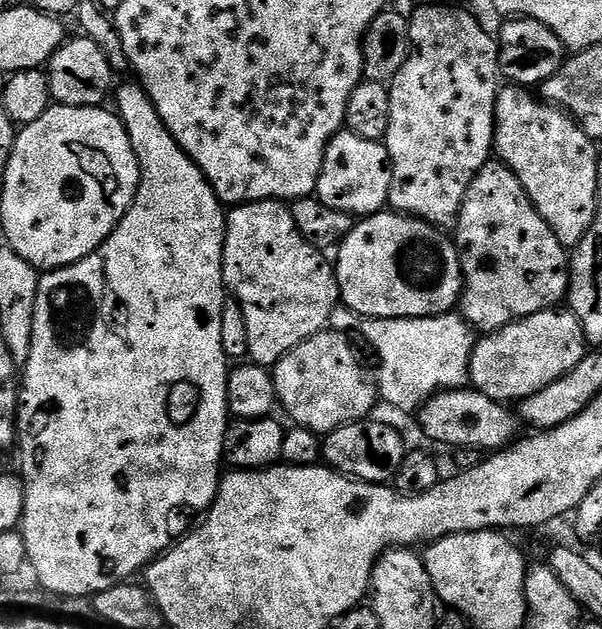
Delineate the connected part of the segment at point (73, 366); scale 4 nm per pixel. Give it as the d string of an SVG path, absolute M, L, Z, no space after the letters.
M132 81L132 82L128 82L128 83L126 83L126 84L125 84L125 86L124 86L124 87L122 87L122 88L121 88L121 90L120 90L120 87L119 87L119 89L117 89L117 90L116 90L116 91L115 91L115 94L114 94L114 102L115 102L115 98L116 98L116 106L117 106L117 107L116 107L116 106L115 106L115 109L116 109L116 110L117 110L117 111L118 111L118 113L119 113L119 115L120 115L120 118L121 118L121 119L122 119L122 121L123 121L123 122L124 122L124 126L125 126L125 128L126 128L126 129L127 129L127 130L128 130L128 135L129 135L129 136L130 136L130 144L131 144L131 145L132 145L132 147L134 147L134 148L135 148L135 150L136 150L136 159L137 159L137 160L138 160L138 164L139 164L139 165L140 165L140 187L138 187L138 188L137 188L137 189L136 189L136 198L135 198L135 199L134 199L134 201L132 201L132 207L130 207L130 208L129 208L129 210L128 210L128 211L127 211L127 212L126 212L126 216L122 216L122 220L121 220L121 221L120 221L120 222L119 222L119 224L117 224L117 226L116 226L116 227L115 227L115 228L114 228L114 232L113 232L113 233L112 233L112 235L111 235L111 236L109 236L109 237L108 237L108 238L107 238L107 240L105 240L105 242L103 242L103 243L102 243L102 244L101 244L101 246L99 246L99 248L98 248L98 249L96 249L96 251L94 251L94 253L92 253L92 254L91 254L91 255L90 255L90 256L86 256L86 257L85 257L85 258L83 258L83 259L82 259L82 260L78 260L78 261L77 261L77 262L75 262L75 263L74 263L74 264L70 264L70 265L69 265L69 266L64 266L64 267L63 267L63 268L62 268L62 269L60 269L60 270L50 270L50 271L47 271L47 273L45 273L45 274L44 274L44 275L43 275L43 277L41 277L41 280L40 280L40 283L39 283L39 284L38 284L38 296L37 296L37 297L36 297L36 299L35 299L35 300L34 300L34 332L33 332L33 333L32 333L32 343L31 343L31 344L30 344L30 356L29 356L29 357L28 357L28 359L27 359L27 360L25 360L25 361L24 361L24 362L23 362L23 364L22 364L22 385L21 385L21 386L20 386L20 412L19 412L19 415L18 415L18 451L19 451L19 450L20 450L20 467L18 467L18 470L19 470L19 473L20 473L20 474L21 474L21 475L22 475L22 477L23 477L23 480L24 480L24 487L25 487L25 488L26 488L26 508L25 508L25 509L24 509L24 521L23 521L23 523L22 523L22 533L23 533L23 536L24 536L24 539L25 539L25 540L26 540L26 552L27 552L27 553L28 553L28 566L29 566L29 567L30 567L30 570L33 570L33 572L34 572L34 573L36 573L36 578L37 578L37 580L38 580L38 581L40 581L40 582L37 582L37 583L39 583L39 585L40 585L40 586L41 586L41 587L43 587L43 589L45 589L45 590L48 590L48 591L49 591L49 592L51 592L51 593L58 593L58 594L61 594L61 595L62 595L62 596L64 596L64 597L84 597L84 598L87 598L87 597L89 597L89 596L95 596L95 594L97 594L97 593L98 593L98 592L102 592L102 591L103 591L103 590L109 590L109 589L110 589L110 588L114 588L114 587L115 587L115 586L119 586L119 585L121 585L121 582L122 582L122 580L132 580L132 579L135 579L135 578L132 578L132 577L134 577L134 576L135 576L135 574L136 574L136 573L137 573L137 574L136 574L136 577L137 577L137 575L139 575L139 574L140 574L140 573L141 573L141 571L143 571L143 570L144 570L144 569L145 569L145 567L147 567L147 566L148 566L148 565L149 565L149 564L151 564L151 563L153 563L153 562L155 562L155 561L156 561L156 559L157 559L157 558L159 558L159 557L160 557L160 555L161 555L161 554L163 554L163 553L164 553L164 551L165 551L165 550L167 550L167 549L169 549L169 547L171 547L171 546L172 546L172 545L173 545L173 542L174 542L174 537L173 537L173 538L172 538L172 513L174 513L174 512L175 512L175 510L200 510L200 511L199 511L199 512L204 512L204 511L207 511L207 509L208 509L208 507L209 507L209 506L211 506L211 505L212 505L212 501L214 501L214 500L215 500L215 499L216 499L216 493L217 493L217 492L218 492L218 488L219 488L219 487L220 487L220 479L221 479L221 477L222 477L222 469L221 469L221 470L220 470L220 466L221 466L221 467L222 467L222 463L223 463L223 462L224 462L224 441L225 441L225 440L226 440L226 432L227 432L227 431L228 431L228 428L229 428L229 425L230 425L230 415L229 415L229 413L228 413L228 371L229 371L229 369L230 369L230 360L229 360L229 358L228 358L228 357L227 357L227 356L226 356L226 352L225 352L225 351L224 351L224 349L223 349L223 348L222 348L222 312L223 312L223 311L224 311L224 303L225 303L225 301L226 301L226 287L225 287L225 285L224 285L224 227L225 227L225 225L226 225L226 210L225 210L225 207L224 207L224 206L223 206L223 205L222 205L222 204L221 204L221 202L220 202L220 201L219 201L219 200L218 200L218 196L217 196L217 195L216 195L216 194L215 194L215 192L213 192L213 190L212 190L212 189L211 189L211 188L210 188L210 184L209 184L209 183L208 183L208 181L207 181L207 180L206 180L206 176L205 176L205 175L204 175L204 173L202 173L202 172L201 172L201 171L200 171L200 170L199 170L199 169L198 169L198 168L197 168L197 166L196 166L196 165L195 165L195 164L194 164L194 163L193 163L193 162L192 162L192 161L191 161L191 160L190 160L190 156L186 156L186 152L185 152L185 151L184 151L184 150L183 150L183 149L182 149L182 147L180 147L180 146L179 146L179 145L178 145L178 144L177 144L177 143L176 143L176 141L175 141L175 140L174 140L174 136L170 136L170 132L169 132L169 131L168 131L168 129L167 129L167 128L166 128L166 124L162 124L162 120L161 120L161 119L160 119L160 117L159 117L159 116L158 116L158 112L157 112L157 111L156 111L156 109L155 109L155 108L154 108L154 104L153 104L153 103L152 103L152 102L151 102L151 101L150 101L150 100L149 100L149 98L148 98L148 94L147 94L147 92L145 92L145 90L144 90L144 88L143 88L143 86L141 86L141 85L139 85L139 84L137 84L137 83L136 83L136 82L135 82L135 81Z

